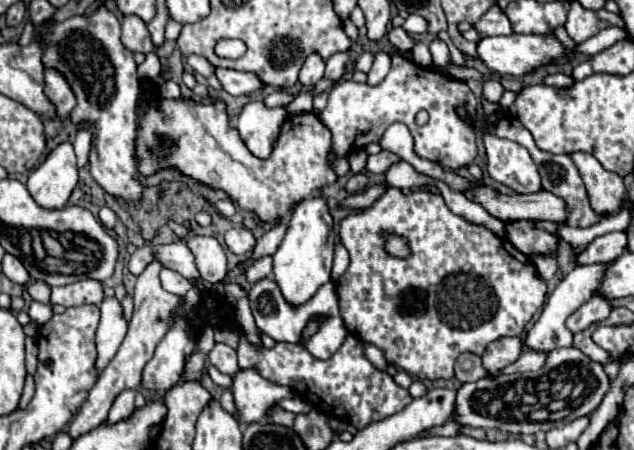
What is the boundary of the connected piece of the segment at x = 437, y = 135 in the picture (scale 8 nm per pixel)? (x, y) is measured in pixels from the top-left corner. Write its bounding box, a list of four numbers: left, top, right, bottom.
[319,53,477,171]

